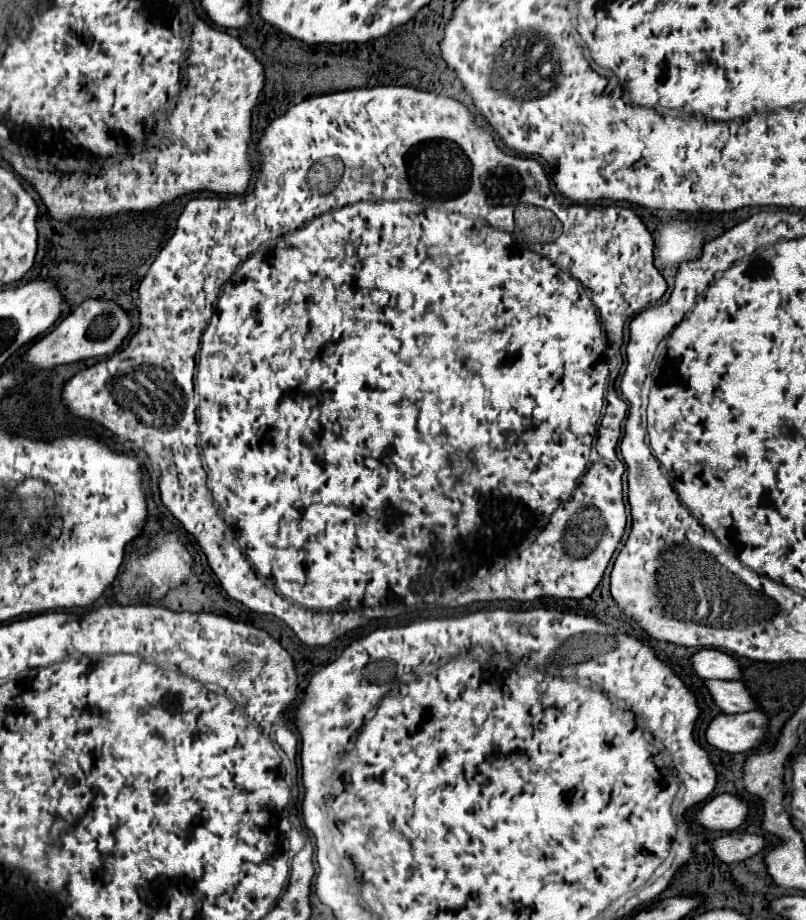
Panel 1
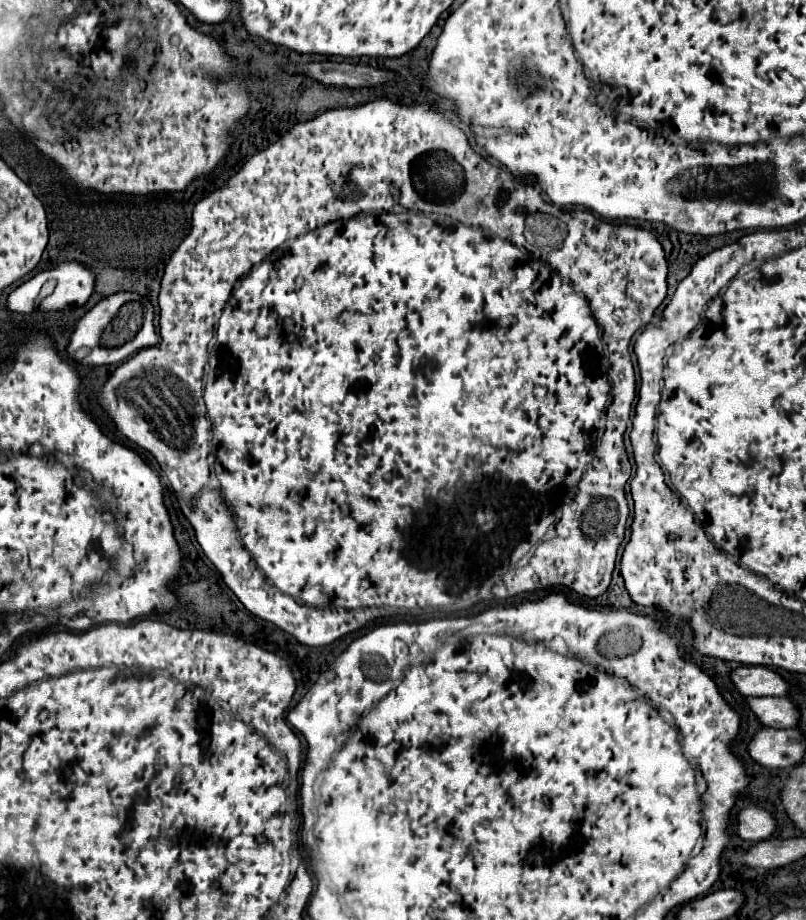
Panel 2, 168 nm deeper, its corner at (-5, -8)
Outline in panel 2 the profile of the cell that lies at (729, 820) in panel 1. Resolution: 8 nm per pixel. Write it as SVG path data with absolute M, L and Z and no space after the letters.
M745 806L737 812L735 834L739 838L749 842L759 842L769 838L773 830L775 830L775 820L767 810L759 806Z

